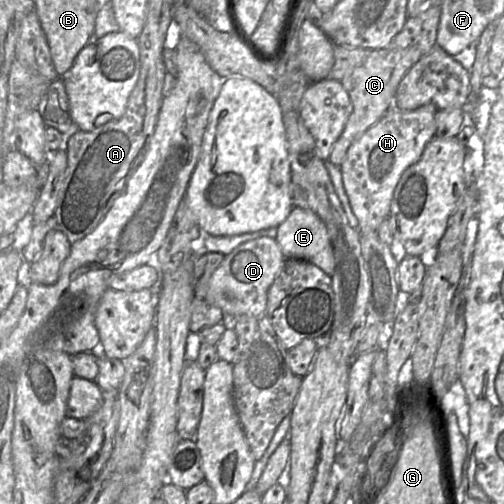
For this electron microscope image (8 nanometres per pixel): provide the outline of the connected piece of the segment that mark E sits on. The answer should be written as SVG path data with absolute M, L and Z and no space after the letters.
M294 206L289 216L277 227L276 241L286 258L305 259L331 276L335 261L327 228L312 210Z

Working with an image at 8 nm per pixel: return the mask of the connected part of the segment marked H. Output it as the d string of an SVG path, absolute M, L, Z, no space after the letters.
M433 104L412 111L393 106L348 149L340 170L360 232L376 232L389 217L394 190L401 175L421 158L425 147L435 136L437 112Z

